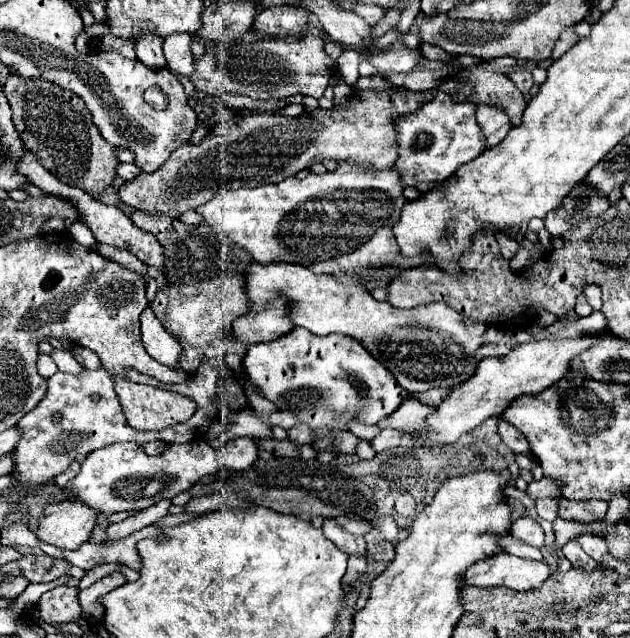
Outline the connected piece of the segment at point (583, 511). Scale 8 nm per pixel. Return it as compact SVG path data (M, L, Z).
M559 497L557 515L561 519L573 519L573 521L579 521L579 523L593 523L593 521L603 521L605 513L607 513L607 503L569 501L565 497Z

